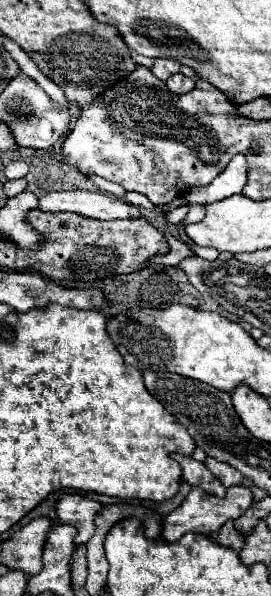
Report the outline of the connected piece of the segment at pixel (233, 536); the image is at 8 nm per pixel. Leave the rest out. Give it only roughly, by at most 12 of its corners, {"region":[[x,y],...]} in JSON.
{"region":[[232,521],[218,531],[218,543],[240,551],[244,535]]}

